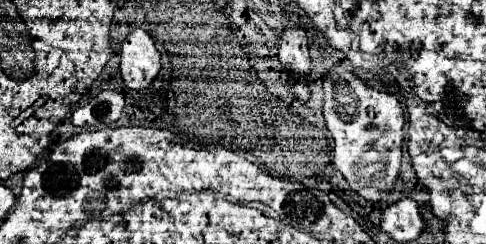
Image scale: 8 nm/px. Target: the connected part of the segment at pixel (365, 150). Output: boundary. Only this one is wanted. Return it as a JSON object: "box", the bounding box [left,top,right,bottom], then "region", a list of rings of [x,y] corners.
{"box":[324,67,404,203],"region":[[[334,67],[324,81],[324,119],[334,139],[334,165],[352,191],[372,203],[388,201],[400,171],[404,143],[404,109],[398,99],[366,87],[344,67]]]}

